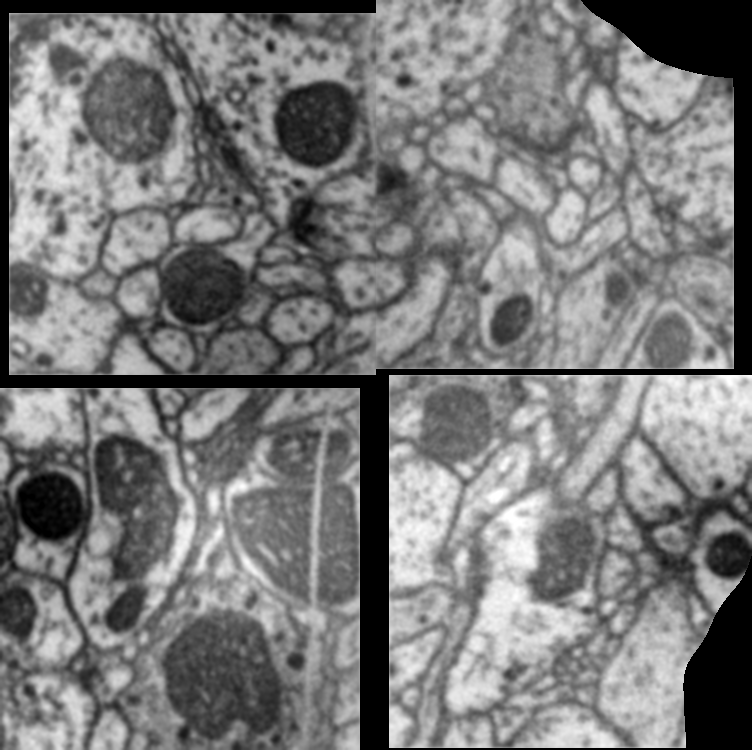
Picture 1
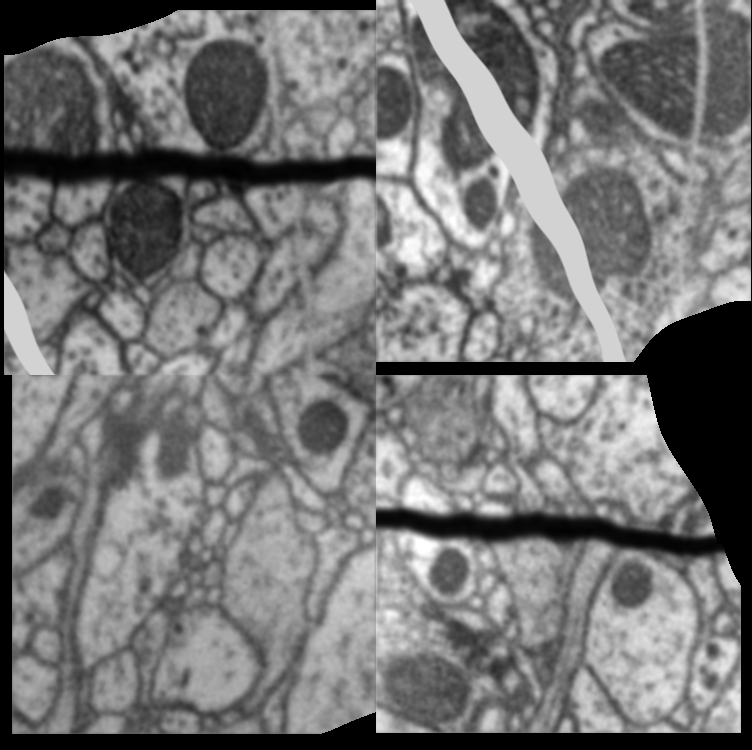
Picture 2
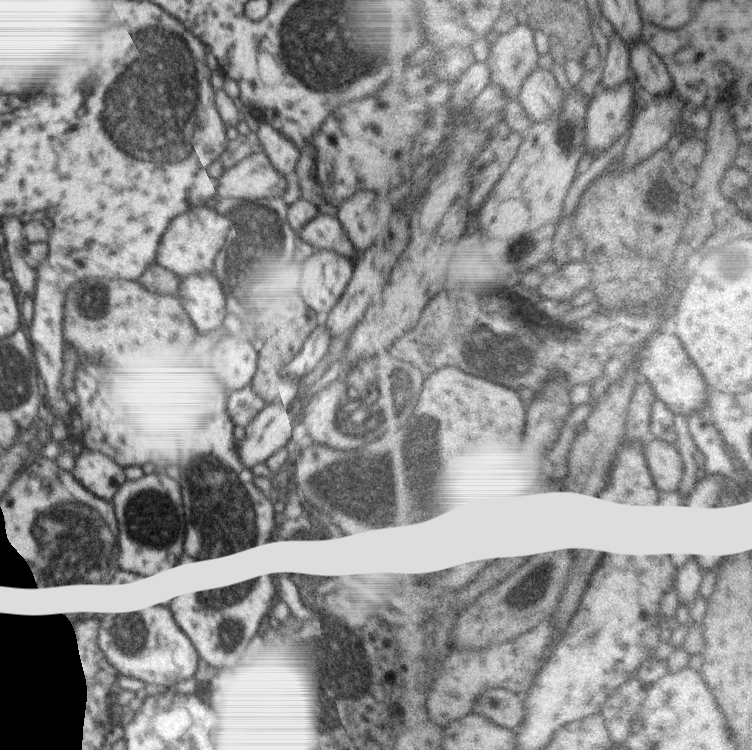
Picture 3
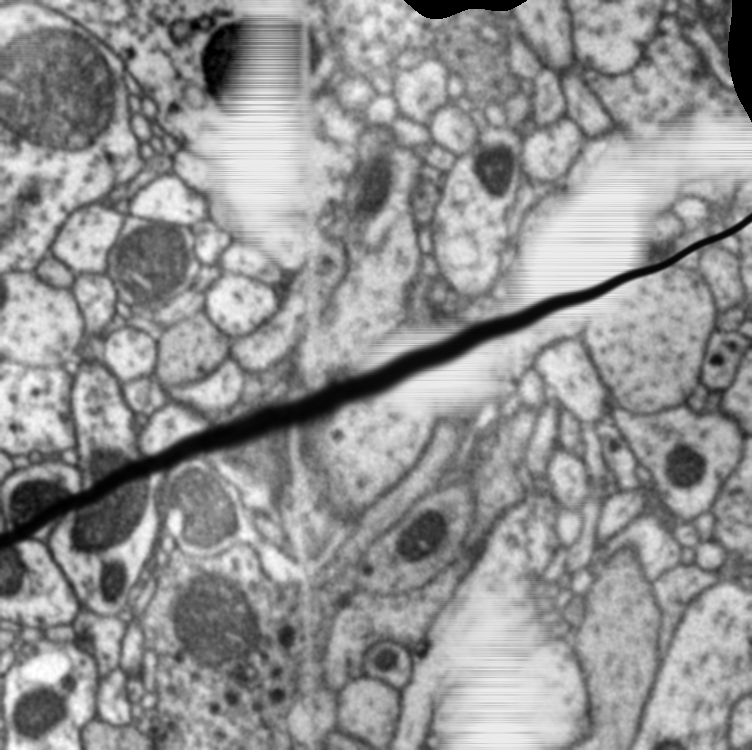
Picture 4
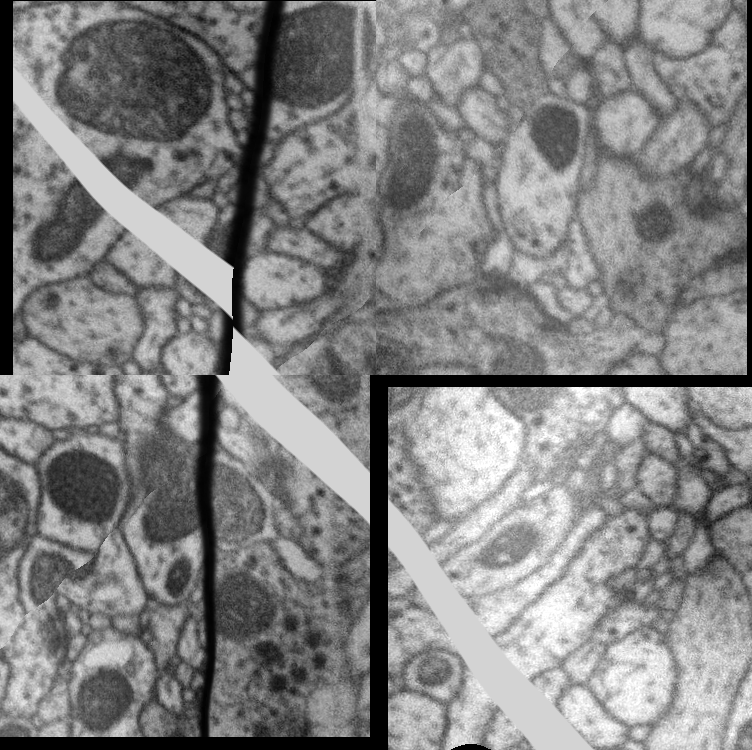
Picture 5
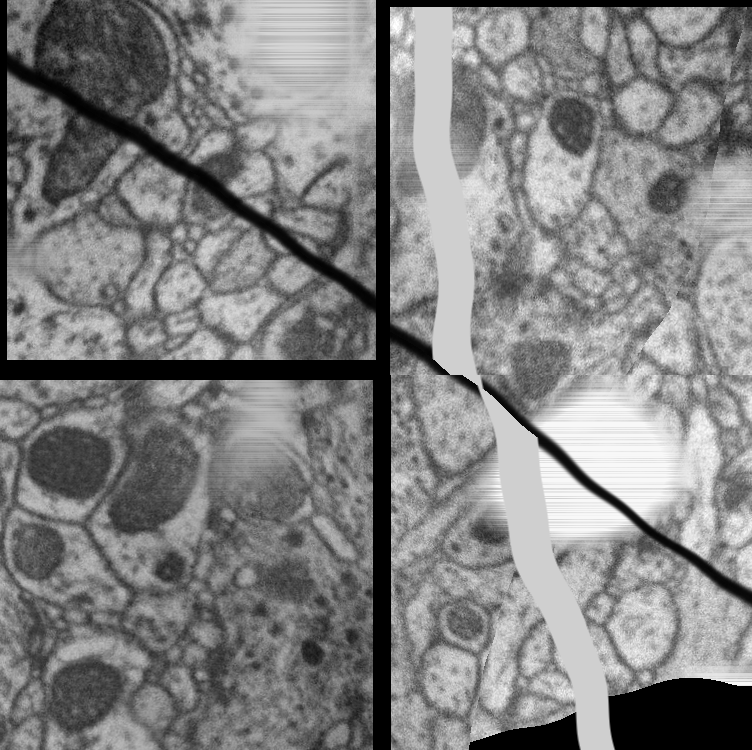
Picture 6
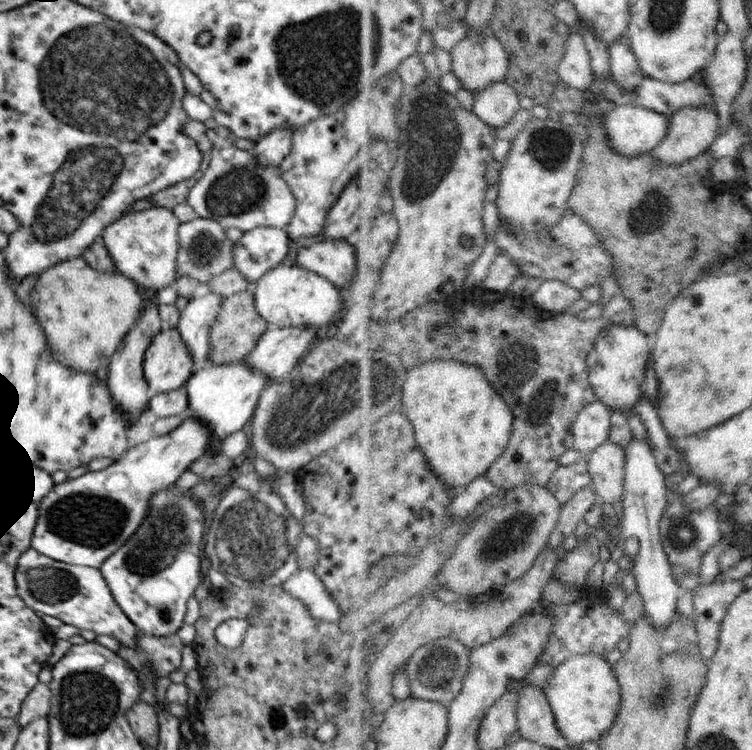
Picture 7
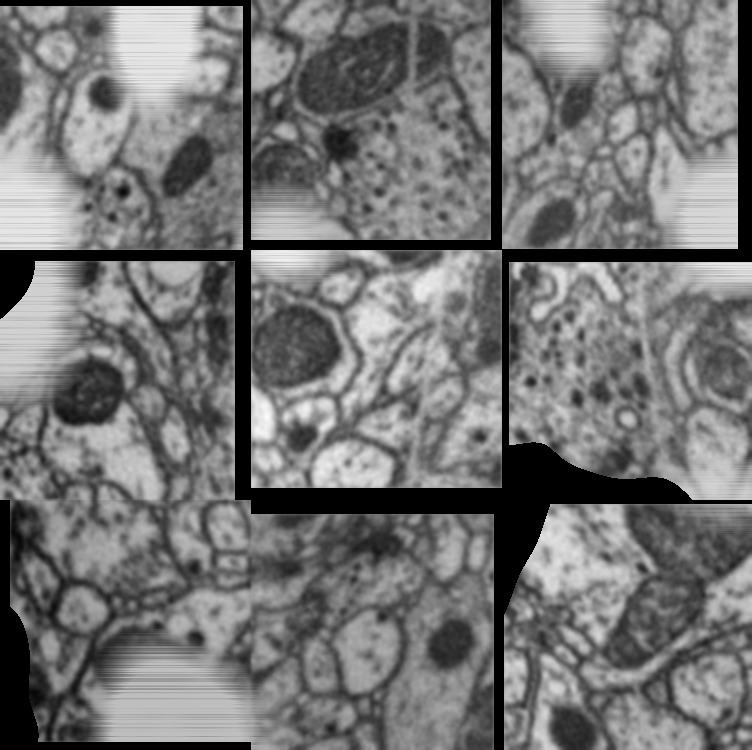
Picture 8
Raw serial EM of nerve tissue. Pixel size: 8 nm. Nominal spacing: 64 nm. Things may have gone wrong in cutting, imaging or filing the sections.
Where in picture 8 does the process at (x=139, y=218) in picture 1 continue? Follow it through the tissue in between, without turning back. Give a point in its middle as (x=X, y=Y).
(x=711, y=689)

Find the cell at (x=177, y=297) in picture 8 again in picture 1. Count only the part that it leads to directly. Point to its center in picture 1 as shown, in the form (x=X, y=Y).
(x=143, y=524)

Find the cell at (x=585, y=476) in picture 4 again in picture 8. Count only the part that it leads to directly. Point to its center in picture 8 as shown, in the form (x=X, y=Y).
(x=634, y=158)

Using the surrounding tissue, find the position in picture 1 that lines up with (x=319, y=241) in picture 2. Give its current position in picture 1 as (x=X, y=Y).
(x=376, y=296)

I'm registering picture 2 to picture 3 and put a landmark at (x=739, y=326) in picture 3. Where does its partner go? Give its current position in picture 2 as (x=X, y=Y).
(x=642, y=652)

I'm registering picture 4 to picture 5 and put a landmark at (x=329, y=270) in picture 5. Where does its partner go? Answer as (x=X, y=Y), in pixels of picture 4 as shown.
(x=280, y=290)

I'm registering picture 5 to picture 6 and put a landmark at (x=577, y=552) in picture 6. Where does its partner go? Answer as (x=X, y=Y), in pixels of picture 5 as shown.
(x=552, y=603)

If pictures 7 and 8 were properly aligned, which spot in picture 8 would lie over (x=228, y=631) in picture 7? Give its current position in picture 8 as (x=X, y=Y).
(x=536, y=310)

